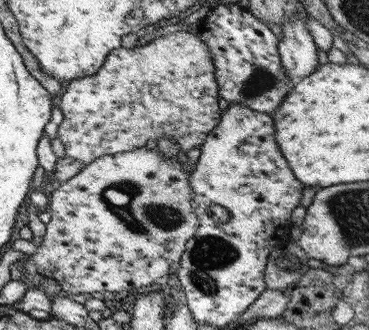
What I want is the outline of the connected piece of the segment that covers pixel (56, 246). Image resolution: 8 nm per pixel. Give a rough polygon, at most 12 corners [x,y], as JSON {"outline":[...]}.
{"outline":[[159,148],[101,156],[58,190],[25,262],[49,298],[177,272],[191,172]]}

